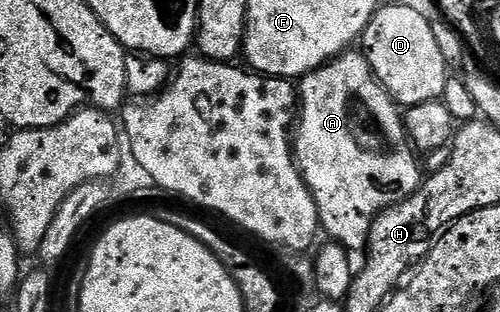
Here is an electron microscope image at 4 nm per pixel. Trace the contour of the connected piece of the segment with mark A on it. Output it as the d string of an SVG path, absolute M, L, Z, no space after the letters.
M347 50L328 64L307 76L297 85L300 107L296 131L292 136L294 158L298 161L306 185L318 207L318 222L331 241L341 244L350 254L365 253L366 240L374 219L383 208L391 208L408 199L422 185L424 171L418 165L418 154L409 142L405 119L399 105L378 80L361 51Z

